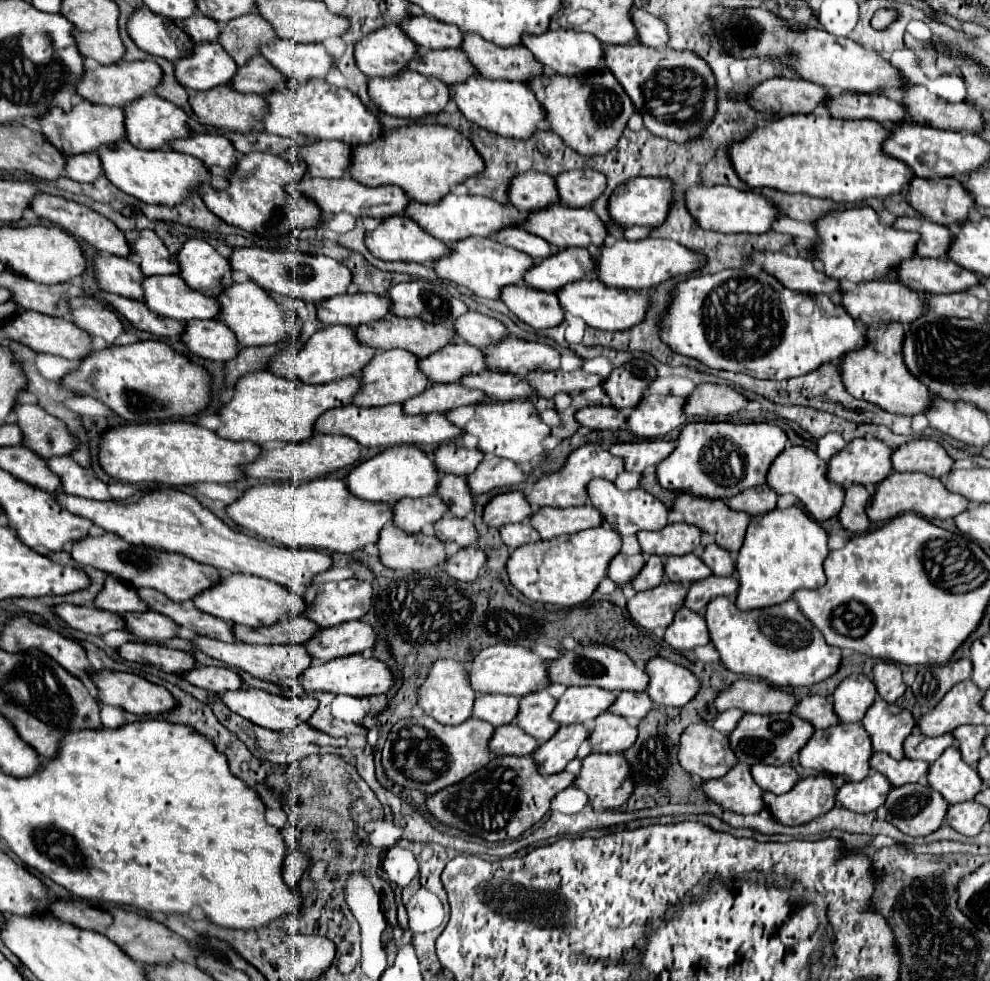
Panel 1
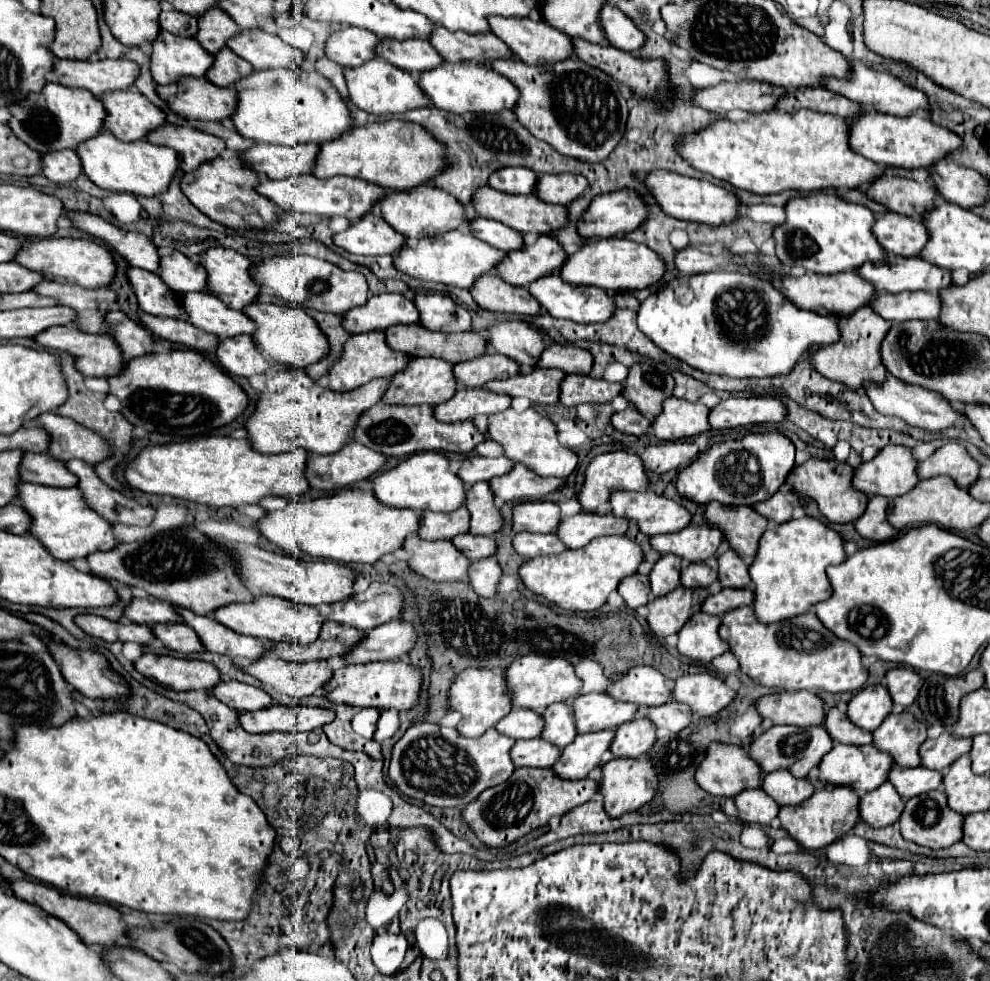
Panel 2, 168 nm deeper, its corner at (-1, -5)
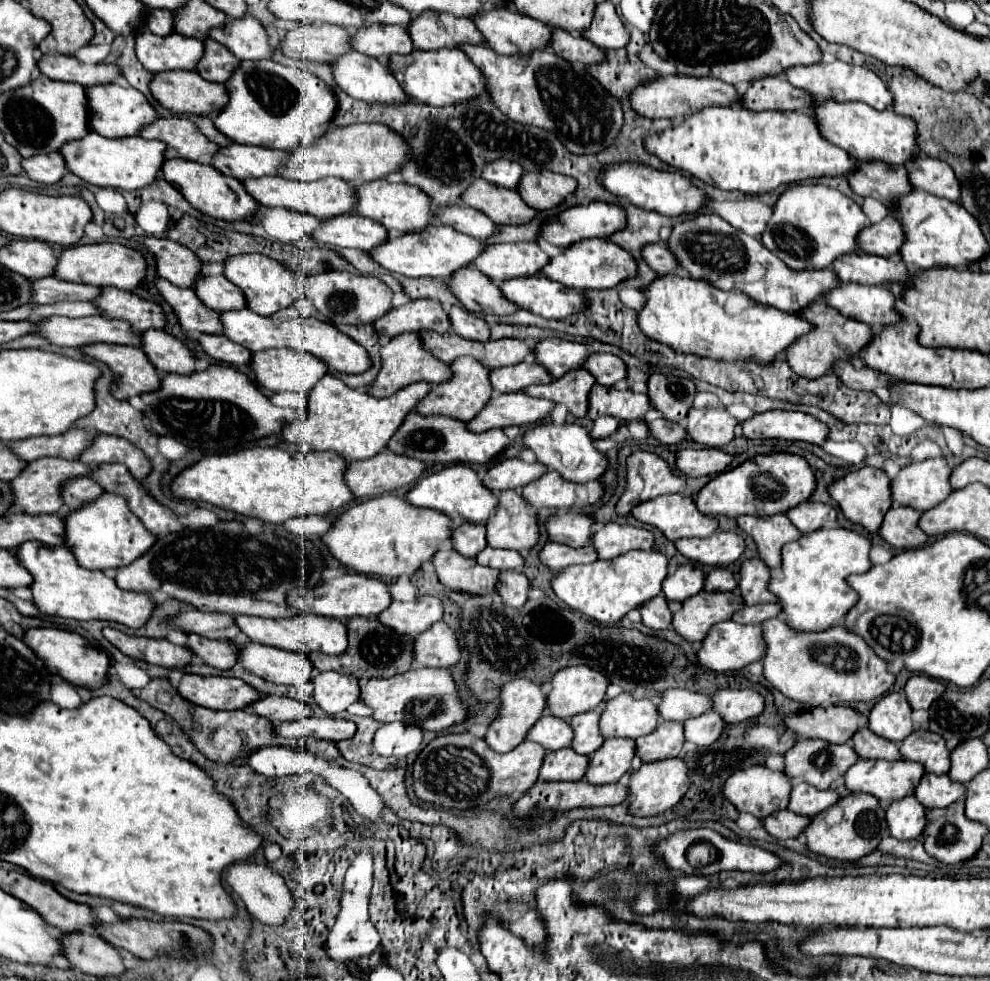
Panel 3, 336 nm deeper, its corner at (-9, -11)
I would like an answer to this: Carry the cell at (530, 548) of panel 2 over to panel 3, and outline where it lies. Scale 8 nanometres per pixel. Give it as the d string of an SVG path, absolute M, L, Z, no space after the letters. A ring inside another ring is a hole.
M549 541L543 547L539 557L549 569L553 569L557 573L569 565L583 565L583 563L593 563L599 559L595 547L591 547L591 545L585 545L581 549L573 549L573 547L561 545L561 543L553 543L553 541Z

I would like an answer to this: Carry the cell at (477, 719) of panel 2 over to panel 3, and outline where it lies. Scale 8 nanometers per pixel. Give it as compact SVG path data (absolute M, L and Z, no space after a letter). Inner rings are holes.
M515 679L511 683L505 683L501 689L501 713L499 717L491 723L485 741L489 743L489 747L493 751L505 753L505 751L513 751L519 743L525 741L527 731L539 721L539 717L543 717L545 709L547 709L547 693L539 683L527 681L527 679Z

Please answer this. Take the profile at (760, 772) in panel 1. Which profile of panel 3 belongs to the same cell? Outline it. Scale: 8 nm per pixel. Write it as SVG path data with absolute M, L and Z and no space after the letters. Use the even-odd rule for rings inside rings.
M807 783L795 785L791 791L791 801L789 801L789 811L797 813L797 815L805 815L805 817L815 817L821 811L829 809L831 805L835 805L839 801L839 793L833 789L827 791L819 791Z

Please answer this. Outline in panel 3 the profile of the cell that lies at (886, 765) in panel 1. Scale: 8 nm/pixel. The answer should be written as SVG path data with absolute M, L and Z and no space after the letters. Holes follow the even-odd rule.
M927 773L919 787L915 789L917 801L925 809L937 809L937 807L949 807L951 803L965 799L967 787L963 783L953 781L949 775L933 775Z

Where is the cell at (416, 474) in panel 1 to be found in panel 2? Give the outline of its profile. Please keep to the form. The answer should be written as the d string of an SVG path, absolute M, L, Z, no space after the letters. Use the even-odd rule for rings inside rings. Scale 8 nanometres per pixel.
M435 451L415 453L403 459L393 469L379 473L373 481L373 493L383 505L391 505L397 509L411 511L455 511L465 501L465 485L463 481L449 471L449 461Z

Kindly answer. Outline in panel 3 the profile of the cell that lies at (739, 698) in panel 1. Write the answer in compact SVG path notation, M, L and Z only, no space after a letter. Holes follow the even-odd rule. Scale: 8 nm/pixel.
M833 705L833 707L815 707L791 715L785 719L787 729L797 731L801 737L823 739L829 743L847 743L855 731L867 727L867 717L853 707Z

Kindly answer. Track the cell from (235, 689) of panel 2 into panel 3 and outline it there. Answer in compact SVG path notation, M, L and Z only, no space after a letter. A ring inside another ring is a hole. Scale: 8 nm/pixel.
M265 695L257 703L251 705L257 715L267 717L271 723L283 723L283 721L299 721L307 719L313 715L311 707L291 699L291 697L275 697L275 695Z

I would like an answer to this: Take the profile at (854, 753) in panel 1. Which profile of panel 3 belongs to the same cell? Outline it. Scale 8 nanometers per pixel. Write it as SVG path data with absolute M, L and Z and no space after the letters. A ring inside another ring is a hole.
M861 759L845 773L849 791L875 795L877 799L903 799L915 793L925 767L915 761L871 761Z

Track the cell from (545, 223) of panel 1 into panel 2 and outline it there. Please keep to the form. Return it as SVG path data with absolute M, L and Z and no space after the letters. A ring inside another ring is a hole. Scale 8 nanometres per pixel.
M491 187L479 189L473 199L473 207L477 215L489 217L493 221L505 223L507 227L519 231L519 233L535 233L535 235L549 235L555 229L565 229L569 221L569 213L565 205L551 205L545 201L539 201L539 197L515 197L507 193L499 193Z

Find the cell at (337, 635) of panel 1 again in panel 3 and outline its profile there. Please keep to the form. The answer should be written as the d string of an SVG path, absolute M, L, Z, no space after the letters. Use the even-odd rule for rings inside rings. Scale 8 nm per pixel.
M439 621L435 627L415 637L413 667L455 667L461 659L461 647L453 629Z

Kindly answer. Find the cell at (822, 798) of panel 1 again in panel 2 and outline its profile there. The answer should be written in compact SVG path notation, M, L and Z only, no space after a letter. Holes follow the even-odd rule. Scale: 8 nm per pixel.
M827 785L819 791L815 791L809 801L803 801L795 807L787 807L783 809L787 813L789 819L785 819L785 823L781 827L785 827L785 831L801 843L803 849L807 851L815 851L821 847L827 847L829 843L833 843L835 839L843 837L857 821L859 821L859 809L857 809L859 797L853 793L851 787L841 787L841 785Z

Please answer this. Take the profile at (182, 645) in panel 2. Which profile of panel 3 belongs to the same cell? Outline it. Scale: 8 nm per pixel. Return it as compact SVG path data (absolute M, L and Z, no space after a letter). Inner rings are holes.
M189 635L189 649L201 657L207 665L227 671L235 667L239 657L239 645L235 641L211 641L201 635Z

